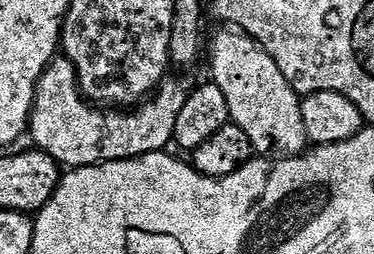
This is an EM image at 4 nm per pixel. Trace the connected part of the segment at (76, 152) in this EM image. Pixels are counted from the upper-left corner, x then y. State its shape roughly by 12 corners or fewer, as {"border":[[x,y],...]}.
{"border":[[54,57],[27,131],[65,169],[173,143],[189,93],[169,77],[132,109],[82,95]]}

